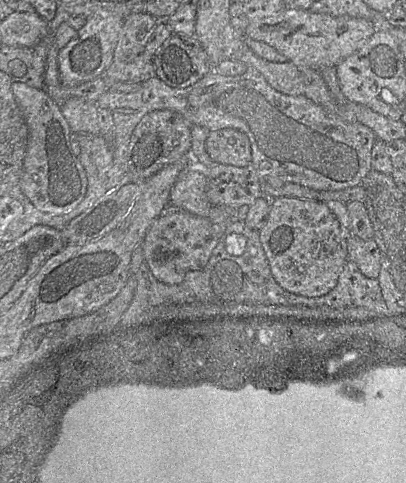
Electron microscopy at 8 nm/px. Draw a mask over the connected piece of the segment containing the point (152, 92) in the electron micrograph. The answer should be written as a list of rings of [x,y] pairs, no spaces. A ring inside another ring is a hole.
[[[248,66],[245,73],[242,75],[237,76],[223,76],[218,74],[216,71],[209,72],[202,80],[200,80],[197,84],[186,88],[186,89],[178,89],[173,88],[164,83],[162,80],[160,80],[157,77],[153,77],[145,82],[142,83],[142,87],[133,93],[121,93],[114,90],[108,90],[103,95],[99,97],[97,100],[97,103],[100,108],[102,109],[108,109],[112,111],[113,113],[113,119],[114,119],[114,127],[115,127],[115,141],[117,144],[121,144],[124,146],[128,146],[128,143],[130,141],[131,135],[138,125],[138,123],[142,120],[142,118],[147,115],[150,112],[153,111],[159,111],[159,110],[171,110],[174,112],[177,112],[181,114],[191,126],[202,126],[207,128],[210,131],[224,129],[224,128],[233,128],[237,129],[243,133],[245,133],[250,141],[251,144],[251,153],[252,153],[252,159],[251,164],[258,170],[258,164],[266,160],[271,164],[271,169],[269,171],[269,177],[262,177],[259,174],[259,185],[261,181],[265,181],[269,183],[272,186],[281,186],[283,183],[286,182],[292,182],[296,183],[314,190],[318,191],[335,191],[340,190],[348,187],[354,187],[357,185],[361,185],[364,177],[367,175],[367,173],[371,170],[371,151],[372,148],[377,140],[376,134],[372,129],[367,127],[366,125],[355,121],[355,122],[349,122],[346,120],[343,120],[340,116],[338,116],[334,112],[326,111],[322,106],[314,103],[310,99],[308,99],[304,94],[298,95],[298,96],[291,96],[286,95],[283,93],[280,93],[279,91],[276,91],[273,89],[270,84],[266,81],[264,76],[254,67]]]

